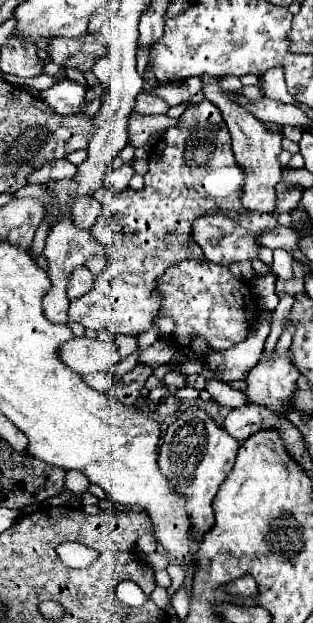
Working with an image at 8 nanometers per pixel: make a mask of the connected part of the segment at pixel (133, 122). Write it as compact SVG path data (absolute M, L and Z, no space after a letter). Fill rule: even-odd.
M132 113L128 119L128 145L142 147L148 145L150 135L154 131L166 131L168 127L176 125L176 119L170 119L168 115L138 115Z

